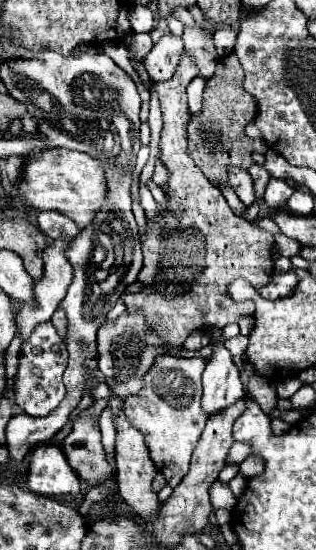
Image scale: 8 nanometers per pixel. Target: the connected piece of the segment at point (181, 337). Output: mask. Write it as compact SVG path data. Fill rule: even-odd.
M183 51L175 75L169 81L159 81L155 85L163 111L161 157L171 173L169 187L173 187L173 191L167 191L167 195L173 209L159 207L161 217L147 223L147 237L143 243L145 261L137 277L145 283L145 289L135 295L123 295L125 305L129 309L141 307L147 315L147 323L157 327L161 337L173 345L183 345L187 335L195 329L209 325L225 327L243 315L253 315L253 301L233 301L227 287L233 279L245 277L259 291L273 275L273 235L239 219L227 205L223 193L197 171L197 165L185 151L185 123L189 119L185 87L197 73L195 59ZM221 219L227 221L221 225Z

